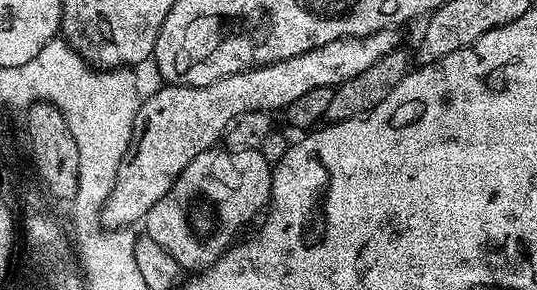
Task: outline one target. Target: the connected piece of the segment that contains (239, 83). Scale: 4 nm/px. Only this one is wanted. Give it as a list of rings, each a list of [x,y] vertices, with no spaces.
[[[384,28],[366,36],[348,36],[339,38],[335,42],[327,42],[323,46],[315,46],[315,50],[307,50],[307,54],[295,54],[295,58],[280,60],[274,64],[262,64],[259,68],[251,68],[247,72],[236,72],[222,80],[211,82],[207,86],[179,86],[165,84],[158,92],[146,95],[141,101],[139,110],[135,114],[135,126],[131,134],[131,142],[119,170],[115,174],[115,182],[111,186],[109,196],[99,209],[99,220],[106,228],[129,228],[133,223],[144,221],[146,214],[171,190],[171,186],[187,170],[189,163],[199,154],[208,152],[224,137],[229,123],[248,112],[276,113],[291,106],[295,98],[302,97],[307,90],[315,87],[336,88],[347,82],[347,78],[355,78],[361,74],[371,62],[383,58],[392,48],[398,47],[399,34],[397,28]]]

